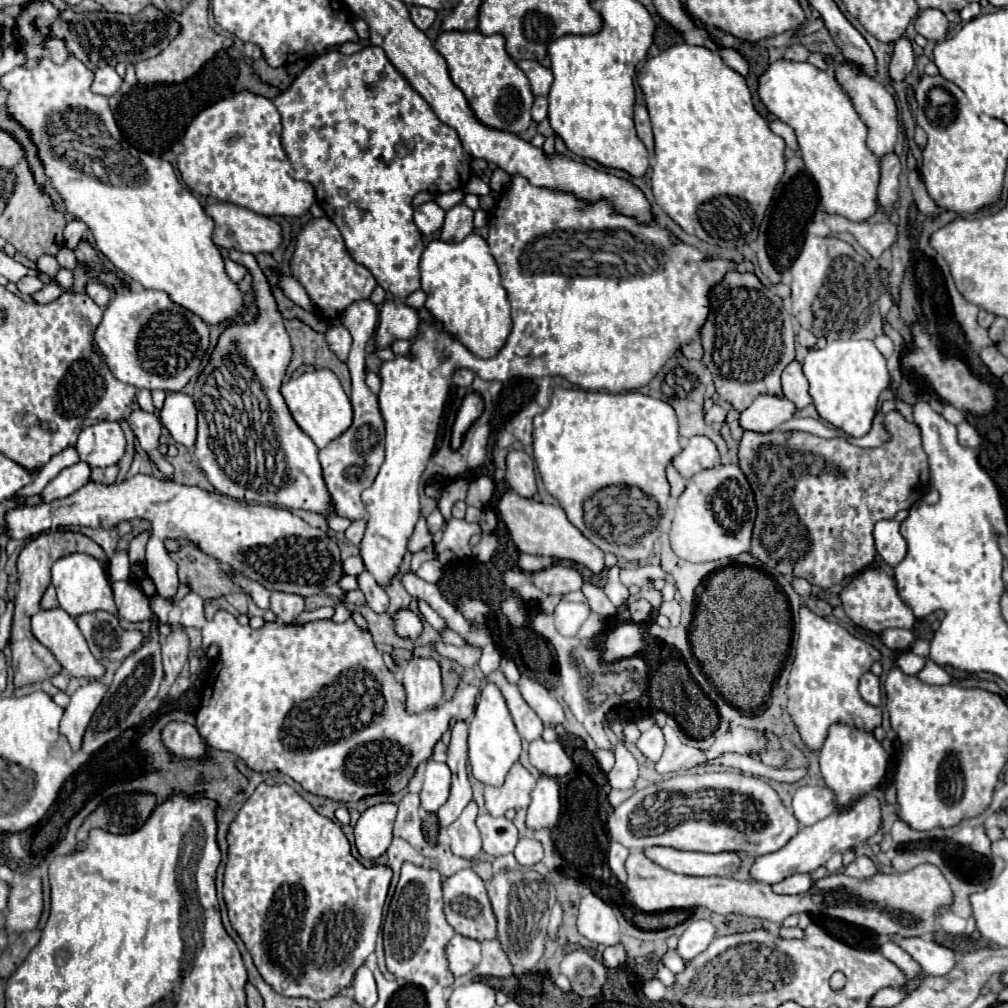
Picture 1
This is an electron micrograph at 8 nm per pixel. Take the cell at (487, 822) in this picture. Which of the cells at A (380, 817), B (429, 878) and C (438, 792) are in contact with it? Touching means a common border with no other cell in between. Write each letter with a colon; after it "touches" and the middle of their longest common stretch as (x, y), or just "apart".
A: apart
B: apart
C: apart

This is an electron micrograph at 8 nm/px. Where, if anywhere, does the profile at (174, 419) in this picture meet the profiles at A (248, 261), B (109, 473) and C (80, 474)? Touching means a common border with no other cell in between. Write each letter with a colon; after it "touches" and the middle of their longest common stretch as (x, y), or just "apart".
A: touches (196, 429)
B: apart
C: apart

